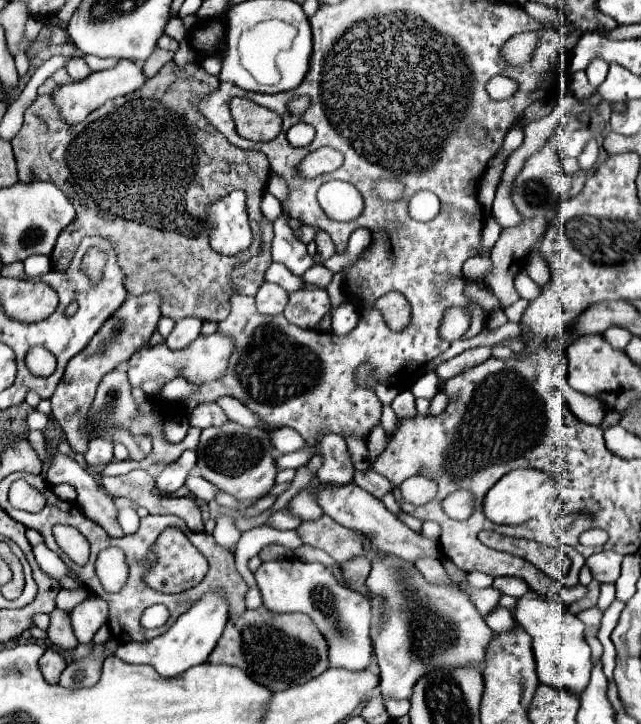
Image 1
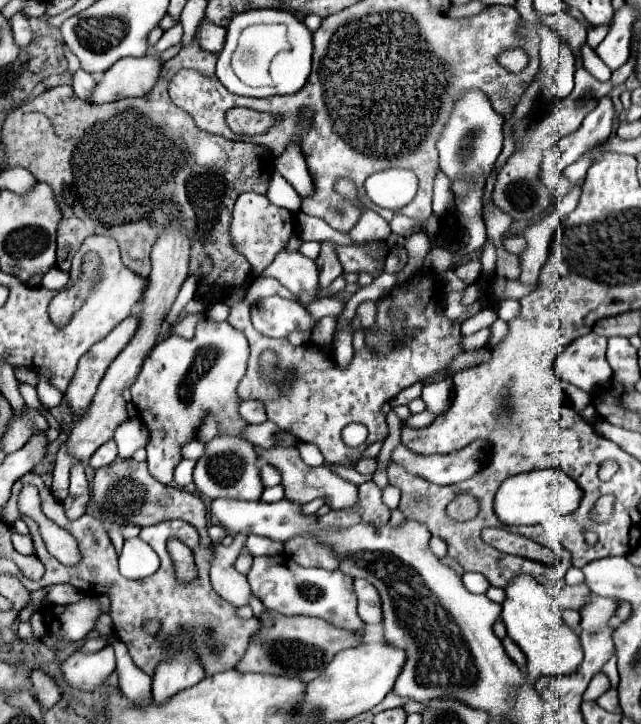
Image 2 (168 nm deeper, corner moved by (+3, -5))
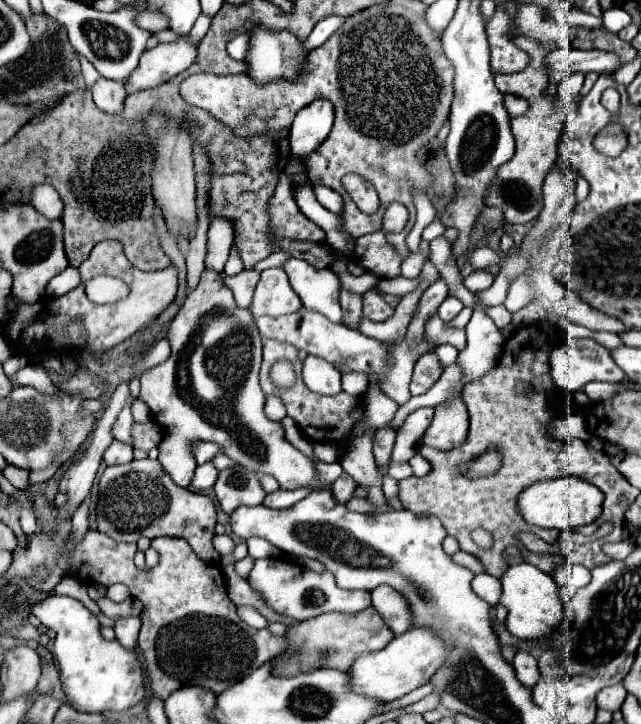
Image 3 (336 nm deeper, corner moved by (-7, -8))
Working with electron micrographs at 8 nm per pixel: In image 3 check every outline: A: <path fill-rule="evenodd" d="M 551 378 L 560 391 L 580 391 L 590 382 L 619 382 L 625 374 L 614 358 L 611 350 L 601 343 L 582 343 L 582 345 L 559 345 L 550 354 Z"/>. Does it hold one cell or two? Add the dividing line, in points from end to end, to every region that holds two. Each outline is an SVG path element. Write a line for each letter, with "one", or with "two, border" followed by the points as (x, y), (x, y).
A: one

